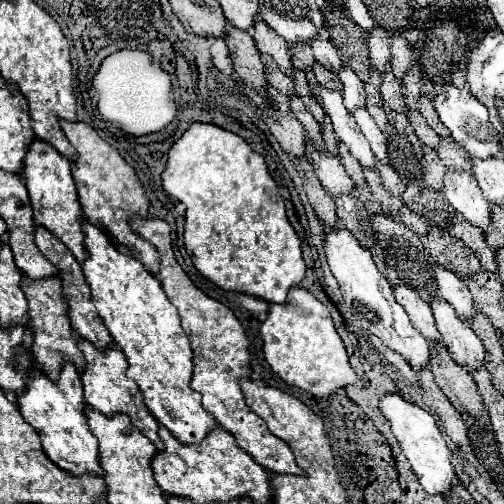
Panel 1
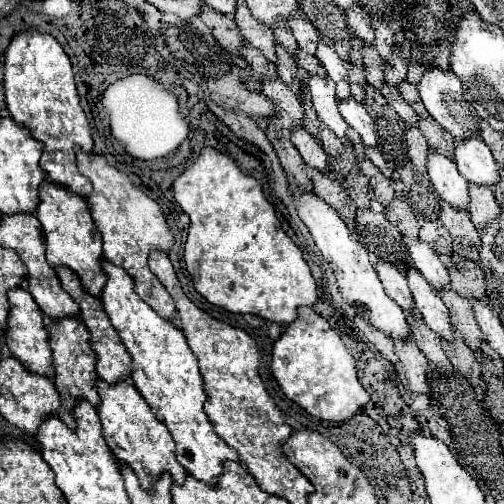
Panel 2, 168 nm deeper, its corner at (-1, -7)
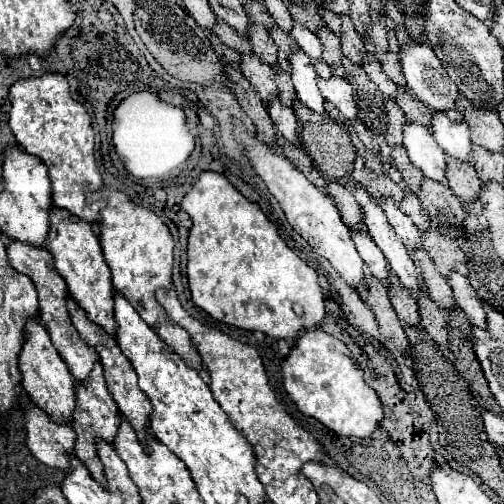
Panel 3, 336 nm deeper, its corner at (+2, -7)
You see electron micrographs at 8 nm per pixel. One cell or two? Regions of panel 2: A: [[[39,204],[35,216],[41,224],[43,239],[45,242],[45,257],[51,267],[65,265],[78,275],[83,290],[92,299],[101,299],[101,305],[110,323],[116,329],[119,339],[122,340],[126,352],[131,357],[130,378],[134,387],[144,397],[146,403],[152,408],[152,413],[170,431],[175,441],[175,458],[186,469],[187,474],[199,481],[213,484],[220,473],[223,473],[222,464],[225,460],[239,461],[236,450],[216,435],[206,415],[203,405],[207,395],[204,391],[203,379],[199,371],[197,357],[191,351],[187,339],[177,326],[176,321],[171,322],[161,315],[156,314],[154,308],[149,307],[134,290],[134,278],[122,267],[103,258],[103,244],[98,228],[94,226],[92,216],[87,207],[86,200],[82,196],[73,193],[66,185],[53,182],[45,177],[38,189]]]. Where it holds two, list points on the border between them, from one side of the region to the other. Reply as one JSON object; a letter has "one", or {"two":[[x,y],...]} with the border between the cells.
{"A":{"two":[[102,257],[99,262],[106,279],[101,289],[100,297]]}}

